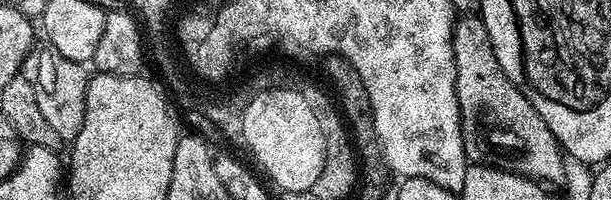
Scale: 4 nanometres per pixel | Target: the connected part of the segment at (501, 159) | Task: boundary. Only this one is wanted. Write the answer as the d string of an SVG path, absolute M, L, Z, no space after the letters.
M478 16L455 21L452 52L456 60L456 100L460 108L462 143L467 163L489 164L499 170L513 170L542 184L562 182L564 152L536 108L504 76L500 60L488 40L488 28Z

